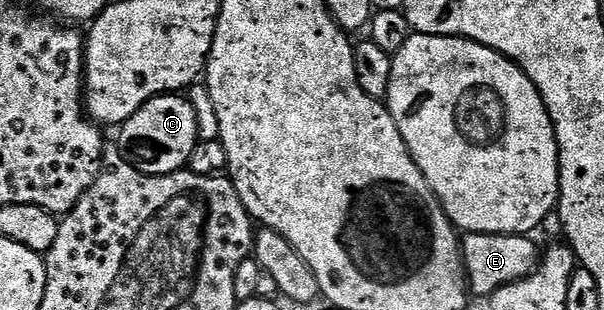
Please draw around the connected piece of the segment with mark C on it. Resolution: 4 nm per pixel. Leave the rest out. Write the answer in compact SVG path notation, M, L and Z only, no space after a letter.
M180 93L160 94L158 98L147 100L116 134L115 145L121 158L127 160L131 168L151 176L167 176L186 169L202 137L196 108Z

